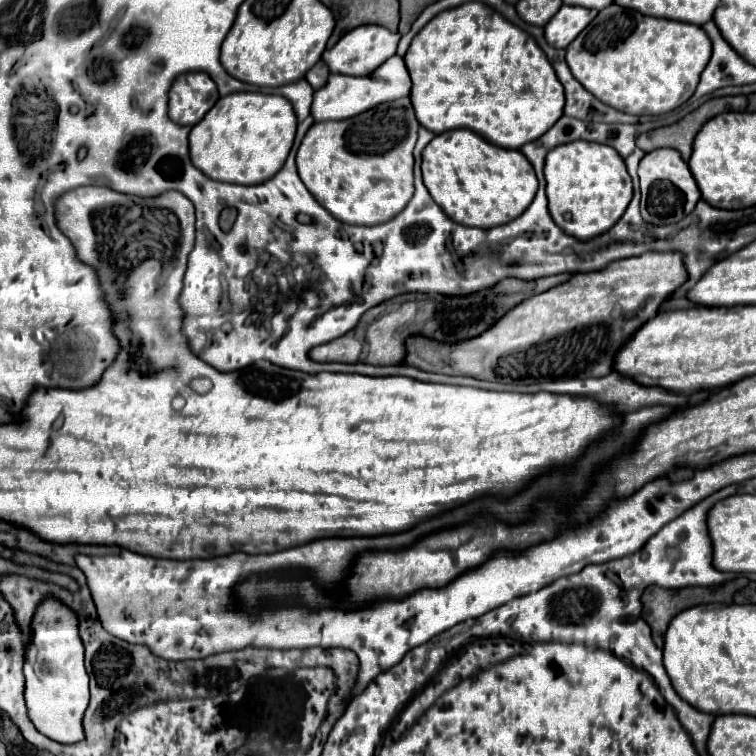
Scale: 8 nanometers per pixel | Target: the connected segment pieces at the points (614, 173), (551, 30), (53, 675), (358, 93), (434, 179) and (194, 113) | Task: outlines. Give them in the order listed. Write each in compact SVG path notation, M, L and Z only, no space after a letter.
M573 141L551 149L545 159L545 181L551 217L575 239L595 239L609 231L633 197L631 177L619 153L609 145L589 141Z
M563 5L545 25L545 39L557 49L565 49L597 15L597 9Z
M51 595L41 599L41 603L35 609L33 621L31 621L31 639L25 649L25 667L23 667L23 673L27 679L25 701L29 709L29 719L33 721L33 725L43 735L59 743L77 743L83 739L81 719L89 705L89 675L83 665L83 653L85 649L79 637L79 621L77 621L75 611L71 611L71 607L67 607L65 603L59 603L59 599Z
M393 55L383 63L383 67L377 67L371 75L365 77L349 77L349 75L329 75L329 81L325 87L315 91L311 115L317 123L321 121L339 121L339 119L351 119L359 115L361 111L369 111L371 107L377 107L377 103L387 103L391 99L401 99L403 95L411 93L411 77L405 65L405 59L401 55Z
M453 129L441 135L435 135L435 139L423 151L421 169L423 169L423 183L429 195L433 197L433 201L443 209L443 213L449 219L453 219L459 225L467 225L467 227L489 229L489 227L509 223L531 205L537 193L535 171L521 151L501 149L497 145L491 145L489 141L485 141L483 137L479 137L477 133L469 129Z
M183 73L169 91L169 117L177 125L193 127L217 103L217 85L207 73Z

